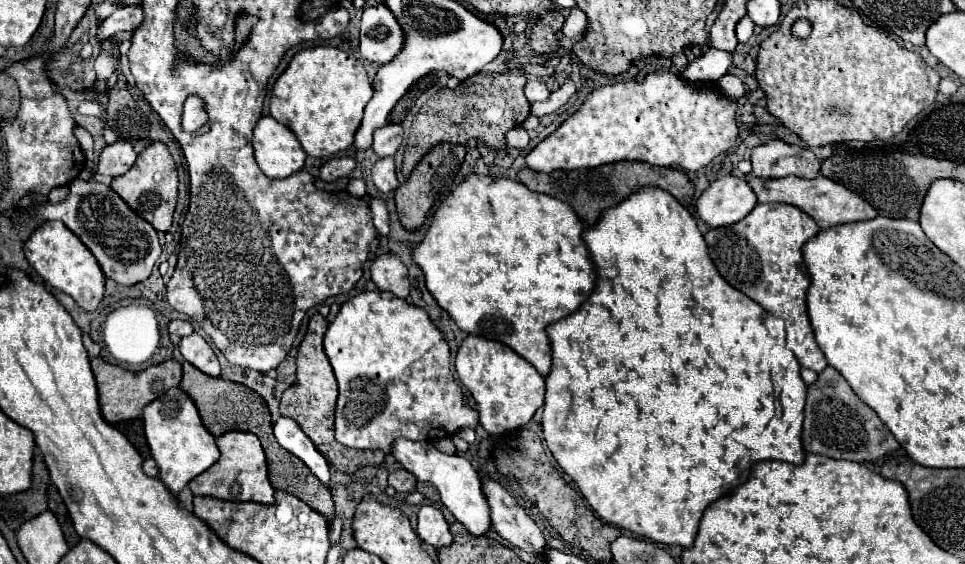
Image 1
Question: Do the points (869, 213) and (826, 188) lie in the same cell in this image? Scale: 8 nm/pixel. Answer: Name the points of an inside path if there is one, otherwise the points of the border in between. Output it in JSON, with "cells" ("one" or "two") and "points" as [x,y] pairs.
{"cells":"one","points":[[867,208]]}

